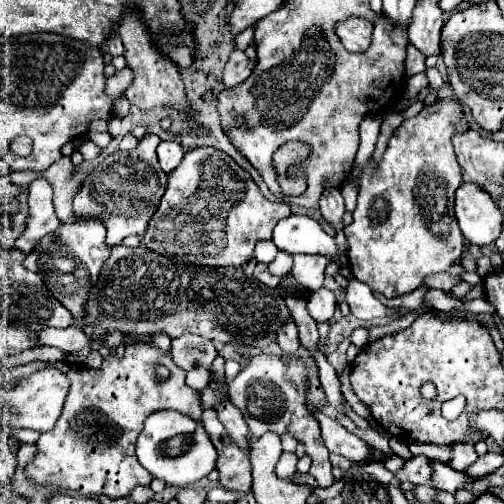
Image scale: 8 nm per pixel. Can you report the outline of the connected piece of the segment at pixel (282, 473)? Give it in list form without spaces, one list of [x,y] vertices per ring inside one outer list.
[[[285,451],[277,463],[277,469],[275,469],[275,475],[279,479],[287,479],[287,481],[293,481],[295,473],[297,473],[297,461],[299,457],[293,453],[293,451]]]

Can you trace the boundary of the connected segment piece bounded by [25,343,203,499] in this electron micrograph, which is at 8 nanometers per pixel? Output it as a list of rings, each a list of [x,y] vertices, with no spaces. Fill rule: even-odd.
[[[145,343],[129,345],[125,349],[123,359],[105,357],[101,369],[89,369],[85,365],[65,365],[63,361],[53,363],[53,367],[57,367],[59,371],[67,375],[71,387],[69,387],[61,417],[55,423],[55,429],[39,437],[37,455],[25,467],[25,475],[39,485],[57,485],[61,489],[75,491],[77,495],[85,495],[85,497],[95,497],[99,493],[105,493],[113,499],[125,497],[135,485],[149,486],[154,478],[146,469],[143,469],[143,465],[139,465],[135,457],[135,441],[139,433],[143,431],[143,421],[151,413],[161,409],[173,409],[173,411],[185,413],[193,421],[199,421],[203,413],[199,391],[191,389],[185,383],[187,373],[181,367],[177,367],[169,355],[161,353],[153,345],[145,345]],[[157,365],[165,365],[171,371],[171,375],[165,381],[157,379],[155,375]]]

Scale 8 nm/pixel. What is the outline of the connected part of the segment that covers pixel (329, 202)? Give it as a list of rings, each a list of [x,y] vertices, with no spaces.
[[[327,187],[321,201],[319,201],[319,209],[323,213],[323,219],[327,223],[331,223],[333,227],[341,227],[343,225],[343,215],[345,215],[345,203],[341,197],[339,187]]]

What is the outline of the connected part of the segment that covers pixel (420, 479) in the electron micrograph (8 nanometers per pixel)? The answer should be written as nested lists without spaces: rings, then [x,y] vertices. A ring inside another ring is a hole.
[[[415,455],[399,471],[395,473],[395,477],[399,477],[399,481],[409,481],[413,485],[417,485],[417,483],[429,483],[431,481],[431,459],[425,457],[425,455]]]

